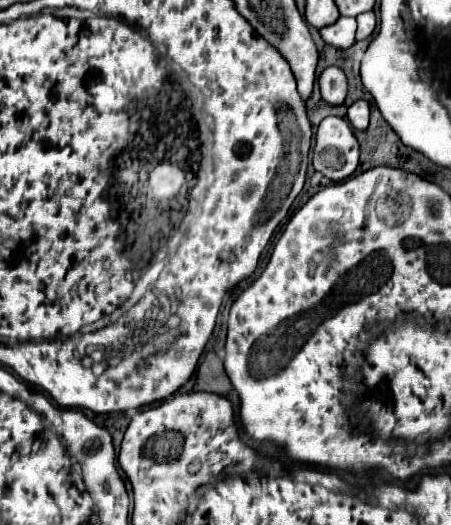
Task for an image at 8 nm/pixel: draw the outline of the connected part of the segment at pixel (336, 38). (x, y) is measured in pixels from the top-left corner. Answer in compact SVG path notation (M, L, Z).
M339 18L335 24L325 26L321 30L321 38L335 48L349 48L355 44L355 30L355 18Z

